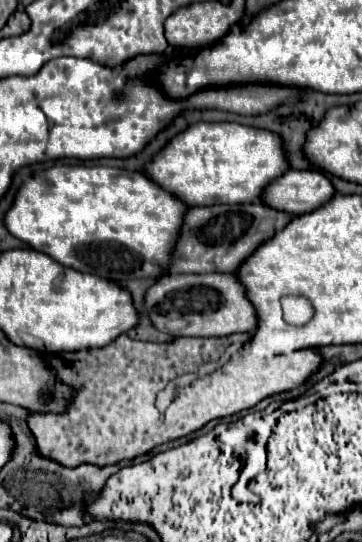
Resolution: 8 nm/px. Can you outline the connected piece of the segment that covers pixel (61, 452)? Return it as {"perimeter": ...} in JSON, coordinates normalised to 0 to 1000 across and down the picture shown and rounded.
{"perimeter":[[[343,616],[287,642],[204,653],[133,653],[138,679],[177,705],[199,708],[199,716],[221,716],[221,723],[210,723],[210,738],[199,738],[199,753],[182,764],[133,760],[77,768],[110,838],[144,841],[149,849],[166,849],[166,856],[199,863],[210,856],[287,860],[376,845],[414,834],[425,823],[555,792],[588,773],[707,749],[746,727],[834,712],[895,668],[873,642],[812,646],[746,664],[696,664],[674,646],[657,646],[591,690],[539,701],[519,716],[492,716],[492,731],[448,768],[431,753],[431,727],[470,697],[497,694],[497,686],[530,686],[530,675],[580,664],[575,649],[597,653],[597,624],[486,624],[470,635],[420,635],[365,627]]]}

